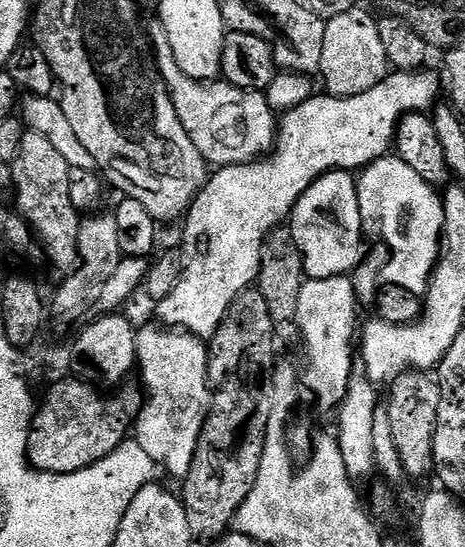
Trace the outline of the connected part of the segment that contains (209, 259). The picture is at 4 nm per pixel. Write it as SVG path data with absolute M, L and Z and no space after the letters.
M429 68L403 70L386 74L381 81L367 88L367 92L359 92L359 96L312 96L305 103L284 111L279 118L277 140L268 154L256 162L223 166L210 173L205 185L189 205L183 218L185 231L181 234L179 247L183 259L179 284L175 284L171 296L155 306L161 317L160 325L184 330L186 334L193 334L202 340L212 338L233 301L256 283L261 271L261 246L265 238L272 230L290 221L295 204L303 192L307 192L315 180L330 174L332 170L357 172L378 158L386 157L394 145L394 134L397 133L401 118L405 114L428 111L438 101L437 93L440 95L442 90L440 77L436 73L432 74Z

